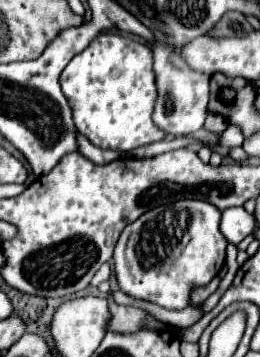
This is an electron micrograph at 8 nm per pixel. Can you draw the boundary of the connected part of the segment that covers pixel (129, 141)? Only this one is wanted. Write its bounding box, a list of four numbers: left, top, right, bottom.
[60,32,166,152]

